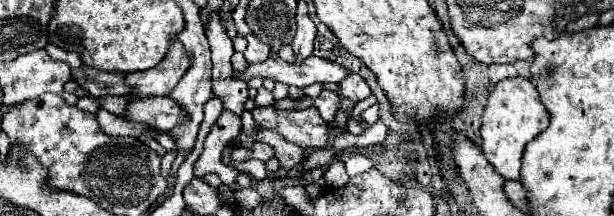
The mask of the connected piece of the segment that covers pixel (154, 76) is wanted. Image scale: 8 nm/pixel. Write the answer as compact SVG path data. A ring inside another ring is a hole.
M176 38L170 40L170 50L166 58L152 70L142 70L142 74L126 74L126 84L134 88L130 98L146 98L146 96L168 96L174 86L182 80L182 74L190 68L190 60L186 60L186 50L182 42Z

